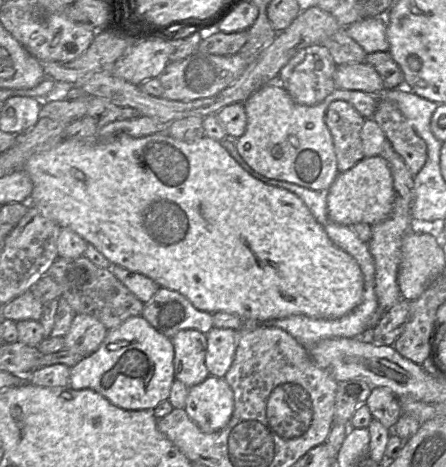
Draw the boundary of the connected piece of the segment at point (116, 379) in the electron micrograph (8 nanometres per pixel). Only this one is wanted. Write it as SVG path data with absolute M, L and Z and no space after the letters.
M142 315L135 316L117 328L108 330L99 348L70 368L69 387L75 390L92 389L125 410L154 410L159 403L169 398L175 380L173 361L174 347L171 339L158 332Z

